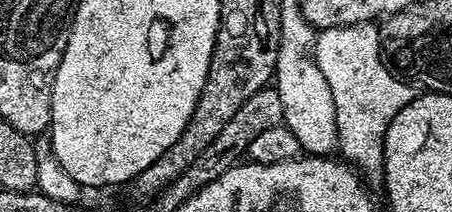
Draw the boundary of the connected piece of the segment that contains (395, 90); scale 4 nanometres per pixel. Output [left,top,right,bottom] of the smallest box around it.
[314,22,416,192]

